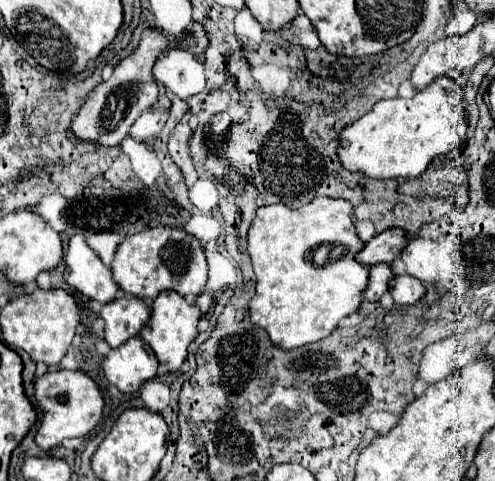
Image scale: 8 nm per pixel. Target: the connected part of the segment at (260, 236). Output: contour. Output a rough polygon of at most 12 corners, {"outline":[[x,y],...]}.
{"outline":[[349,201],[257,209],[251,321],[281,349],[359,309]]}

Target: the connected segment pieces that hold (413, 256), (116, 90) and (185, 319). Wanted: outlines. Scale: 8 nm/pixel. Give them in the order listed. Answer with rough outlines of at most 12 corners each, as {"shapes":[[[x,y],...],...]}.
{"shapes":[[[411,239],[401,259],[425,285],[455,271],[441,243]],[[147,27],[87,97],[79,139],[117,145],[157,103],[153,65],[183,43]],[[175,291],[153,301],[139,337],[179,371],[201,311]]]}

